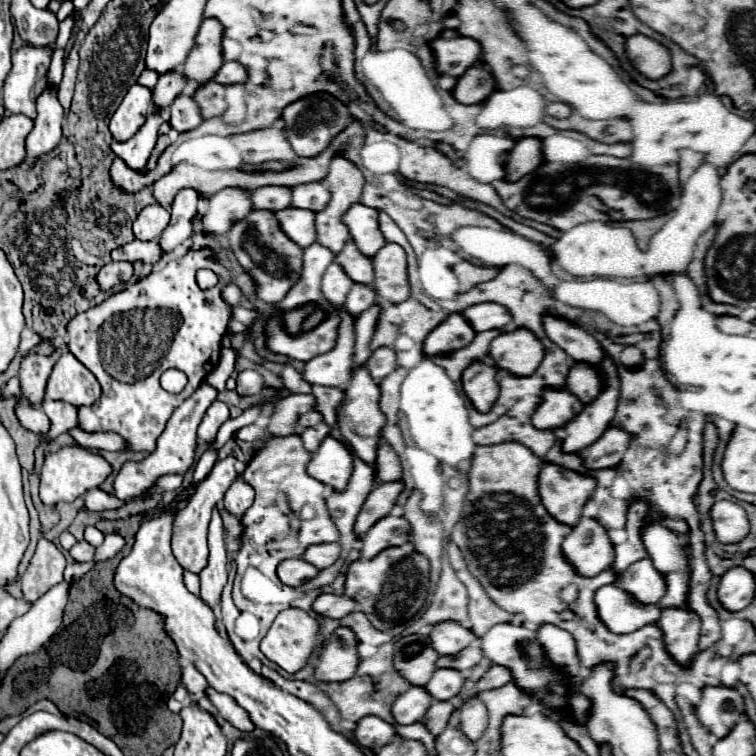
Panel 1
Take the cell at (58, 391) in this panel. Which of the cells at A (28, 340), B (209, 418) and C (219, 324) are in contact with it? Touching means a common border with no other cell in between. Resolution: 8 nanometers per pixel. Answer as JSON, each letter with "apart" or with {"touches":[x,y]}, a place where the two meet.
{"A":"apart","B":"apart","C":{"touches":[91,373]}}

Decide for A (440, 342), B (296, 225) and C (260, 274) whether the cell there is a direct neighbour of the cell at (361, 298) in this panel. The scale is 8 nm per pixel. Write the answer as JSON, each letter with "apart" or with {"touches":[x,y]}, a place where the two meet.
{"A":"apart","B":"apart","C":"apart"}

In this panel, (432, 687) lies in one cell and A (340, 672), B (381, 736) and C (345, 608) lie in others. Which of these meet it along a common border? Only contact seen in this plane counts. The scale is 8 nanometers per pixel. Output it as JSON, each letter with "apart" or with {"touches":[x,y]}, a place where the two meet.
{"A":"apart","B":"apart","C":"apart"}

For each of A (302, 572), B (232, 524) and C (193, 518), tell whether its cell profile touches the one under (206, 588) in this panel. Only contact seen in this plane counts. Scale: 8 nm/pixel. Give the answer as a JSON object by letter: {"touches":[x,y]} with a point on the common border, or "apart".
{"A":"apart","B":{"touches":[222,520]},"C":{"touches":[206,538]}}

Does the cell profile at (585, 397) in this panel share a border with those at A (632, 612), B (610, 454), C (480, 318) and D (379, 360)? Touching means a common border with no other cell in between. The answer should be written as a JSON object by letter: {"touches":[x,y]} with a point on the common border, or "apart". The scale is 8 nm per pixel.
{"A":"apart","B":"apart","C":"apart","D":"apart"}

